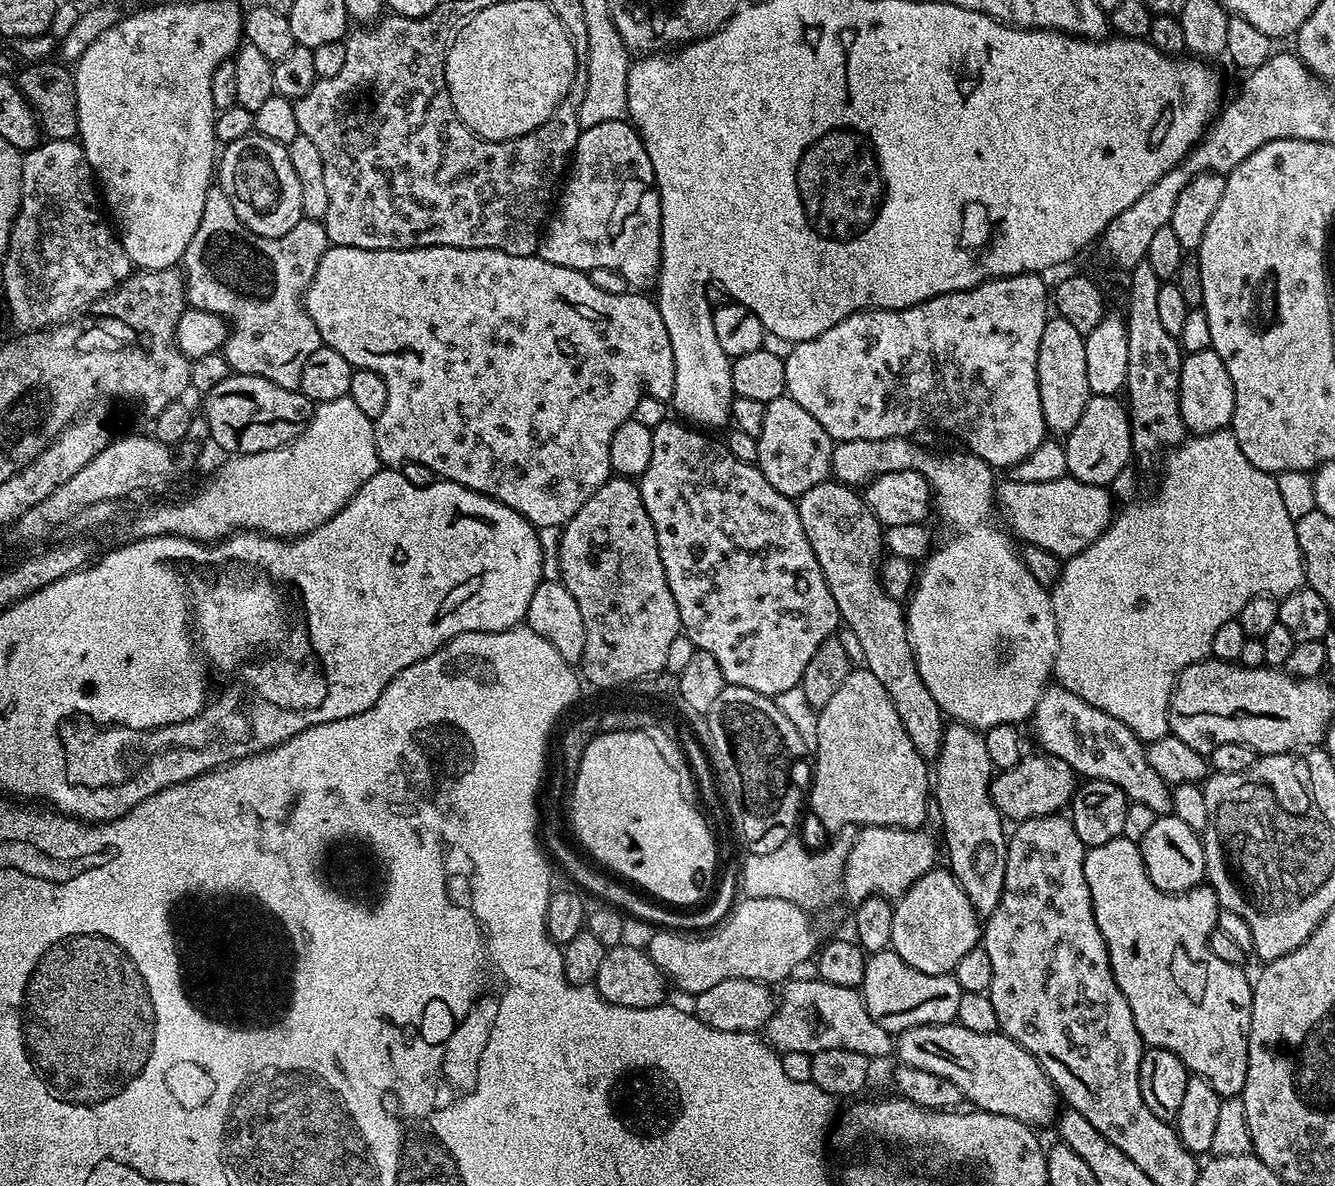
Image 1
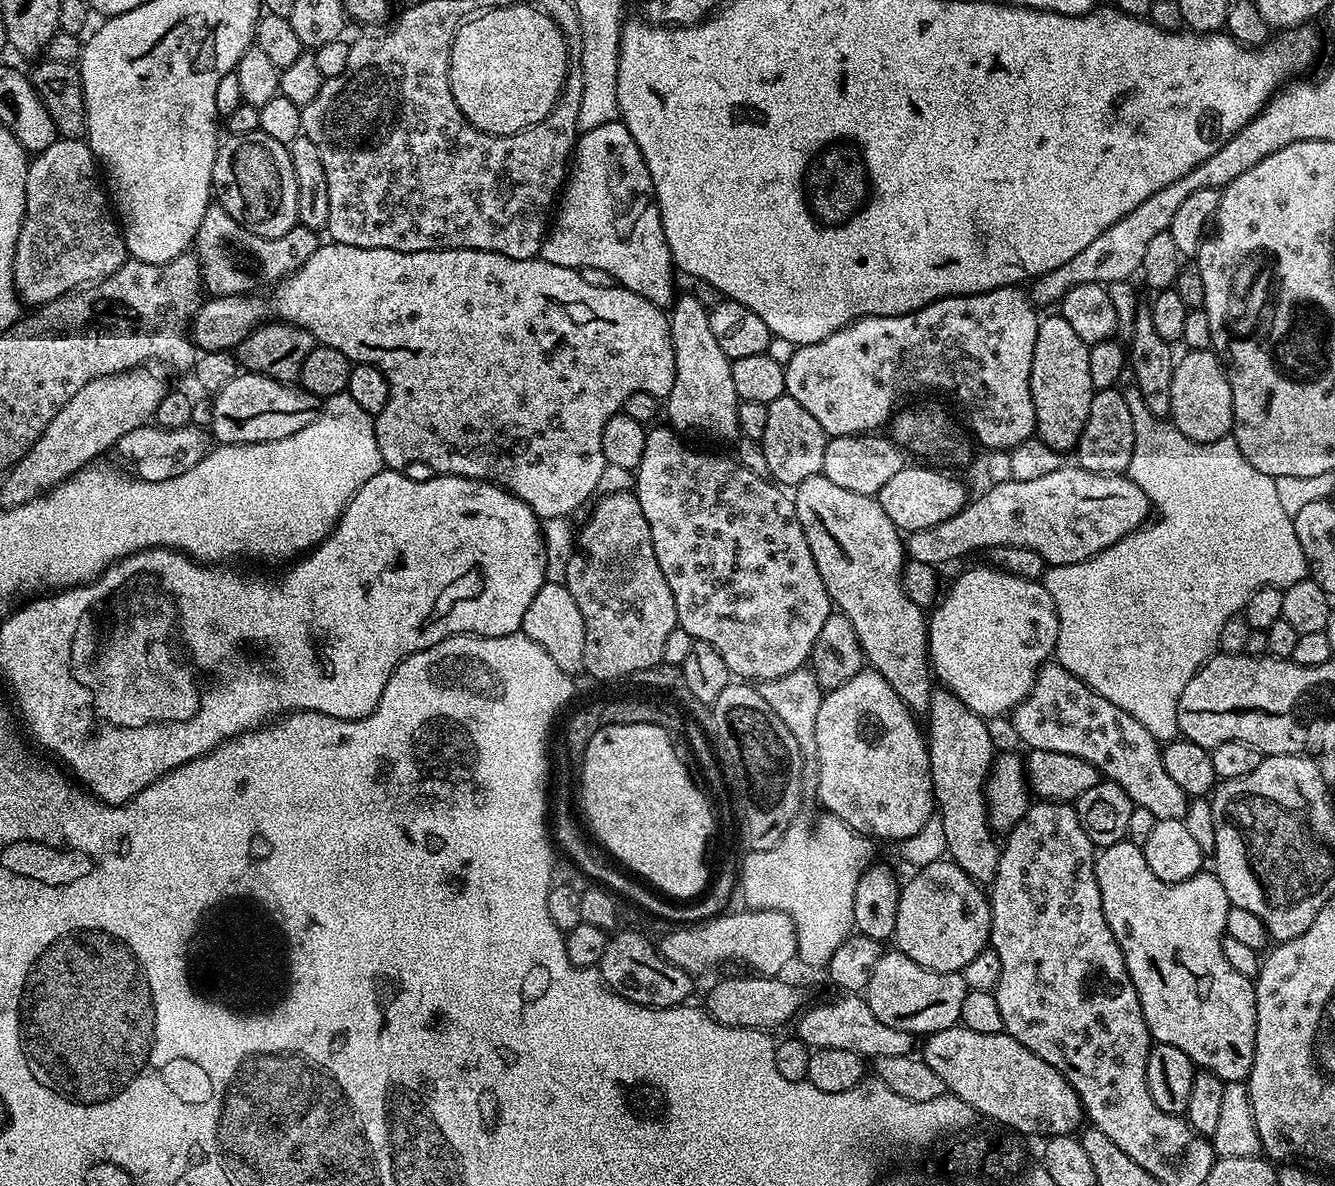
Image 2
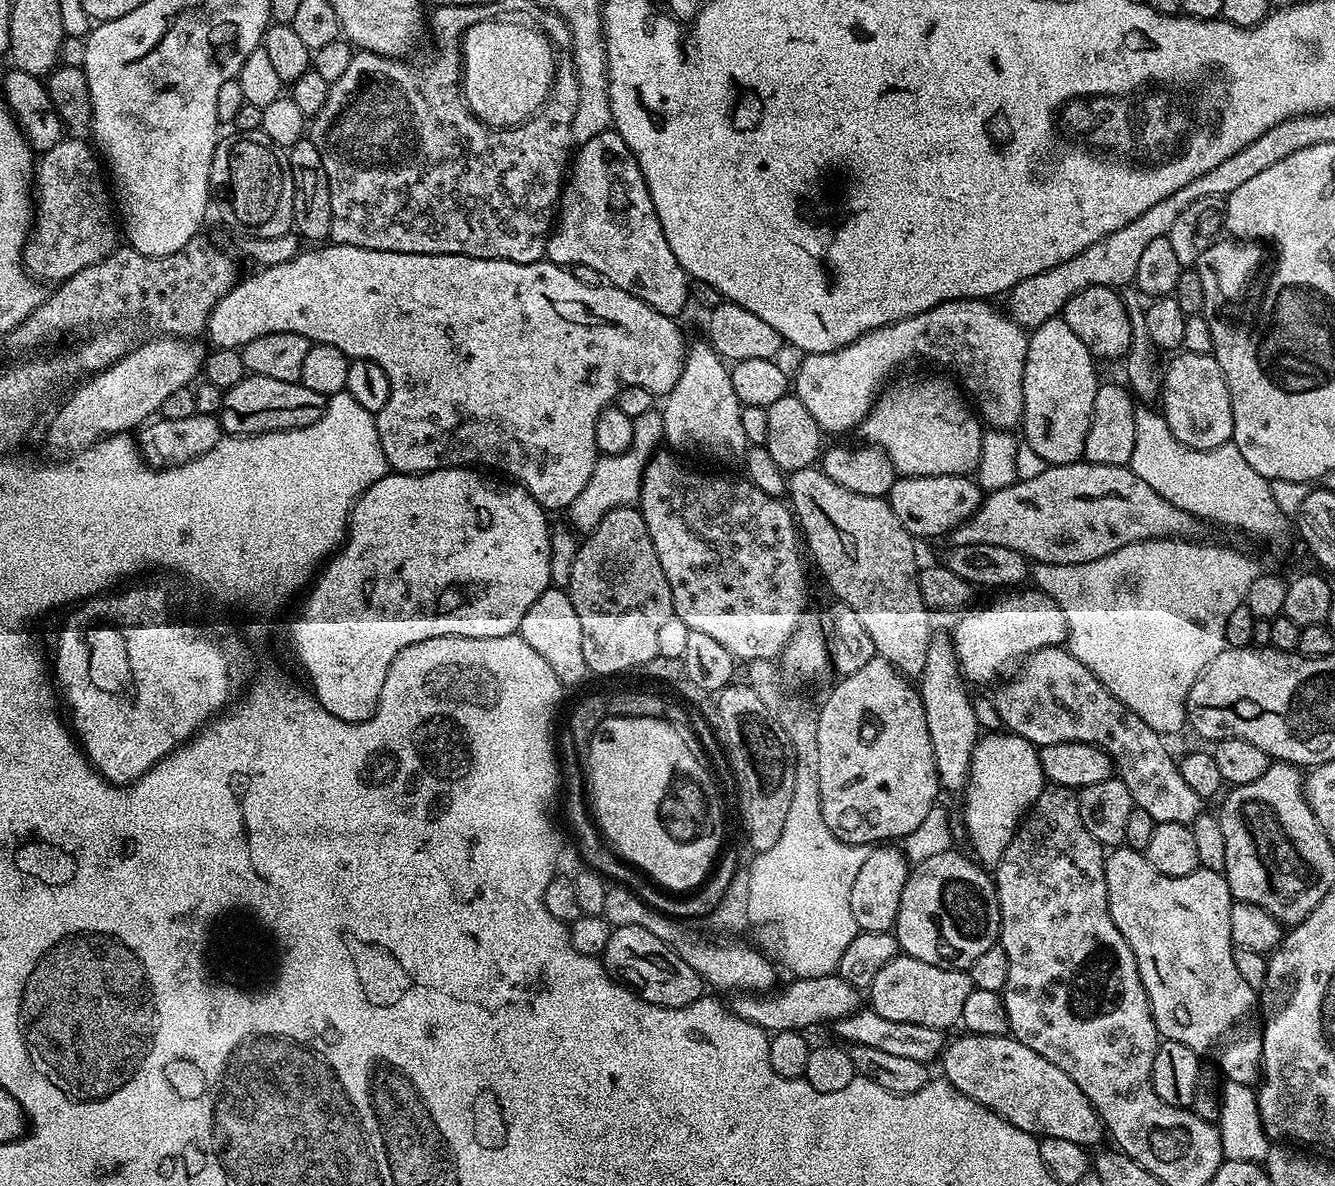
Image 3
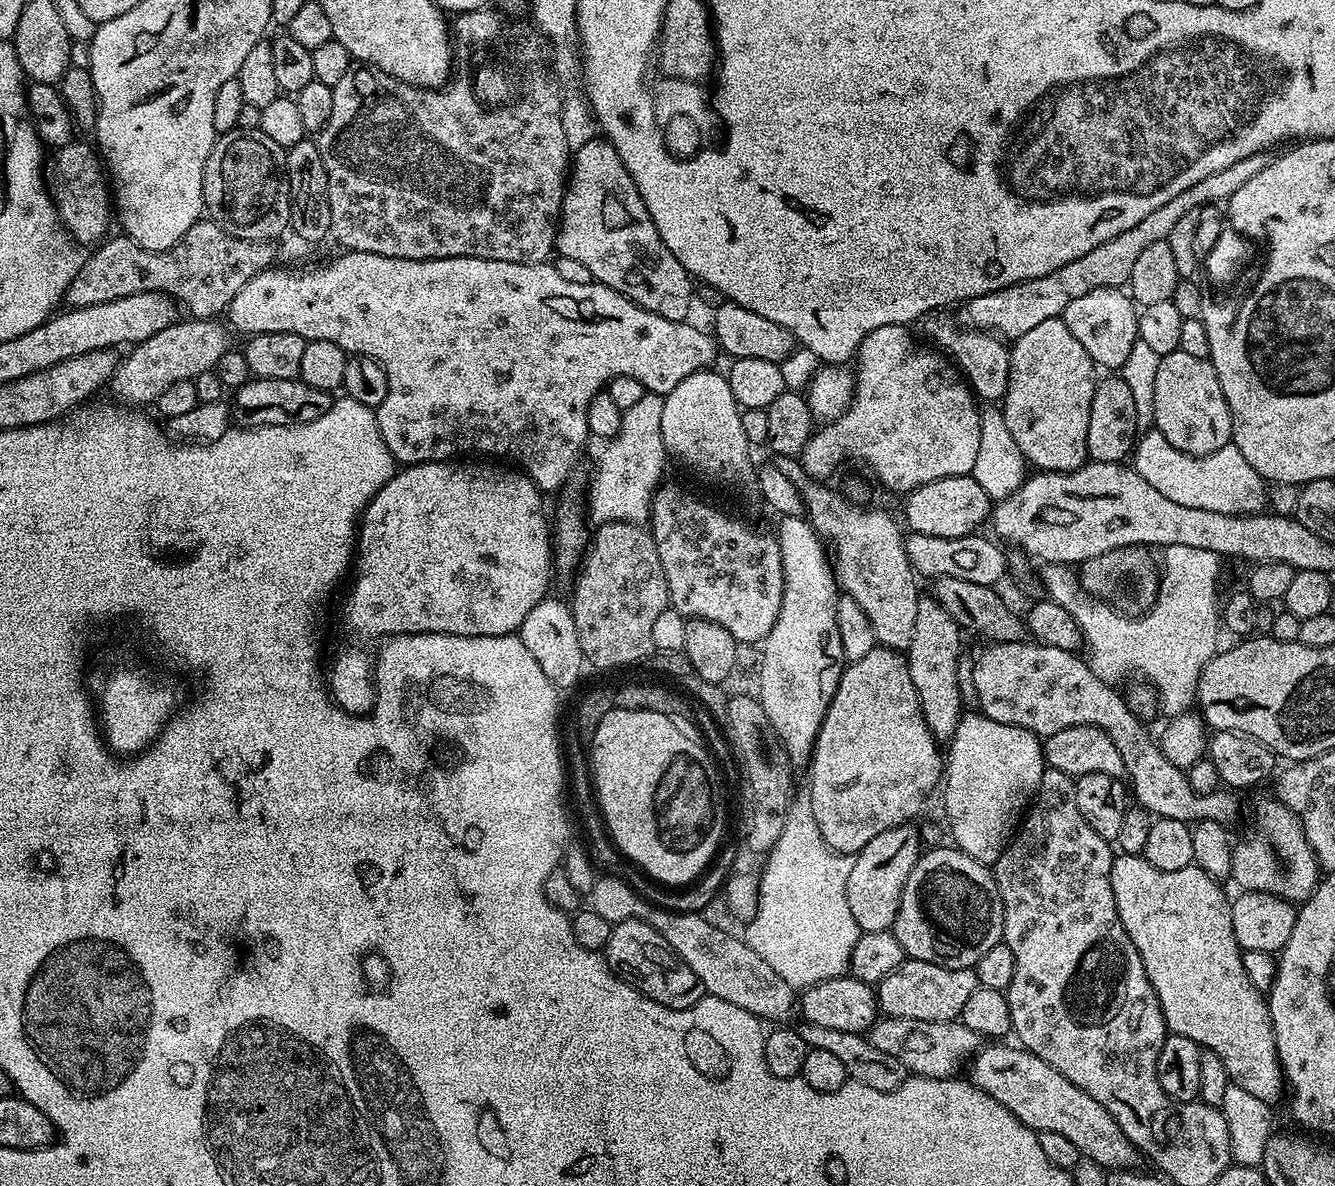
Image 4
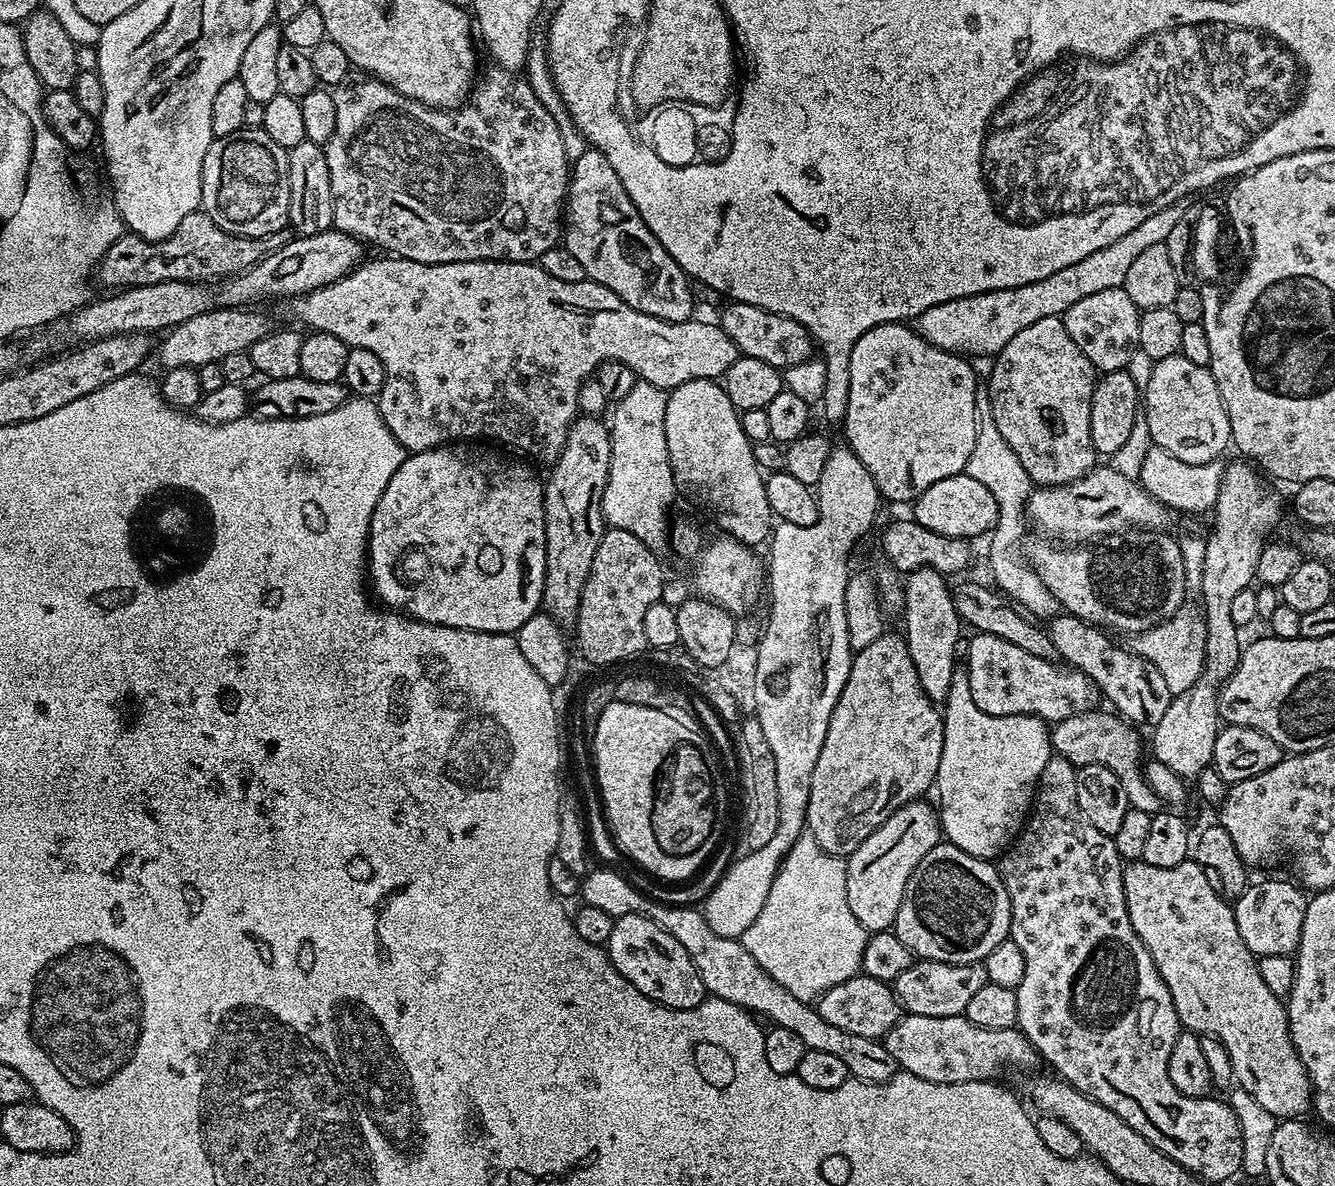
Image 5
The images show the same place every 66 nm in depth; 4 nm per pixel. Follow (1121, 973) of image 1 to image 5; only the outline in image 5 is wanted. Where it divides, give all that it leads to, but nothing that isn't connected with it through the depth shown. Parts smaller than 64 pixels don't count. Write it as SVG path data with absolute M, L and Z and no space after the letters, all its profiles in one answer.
M1192 858L1169 868L1132 862L1124 870L1124 897L1130 922L1152 955L1164 985L1170 990L1181 1025L1189 1033L1212 1036L1226 1046L1235 1083L1263 1109L1277 1118L1303 1117L1303 1112L1312 1108L1314 1089L1288 1033L1285 1001L1274 995L1266 982L1262 982L1262 974L1259 967L1254 966L1252 952L1244 947L1242 934L1238 934L1233 905L1221 895L1209 873Z

